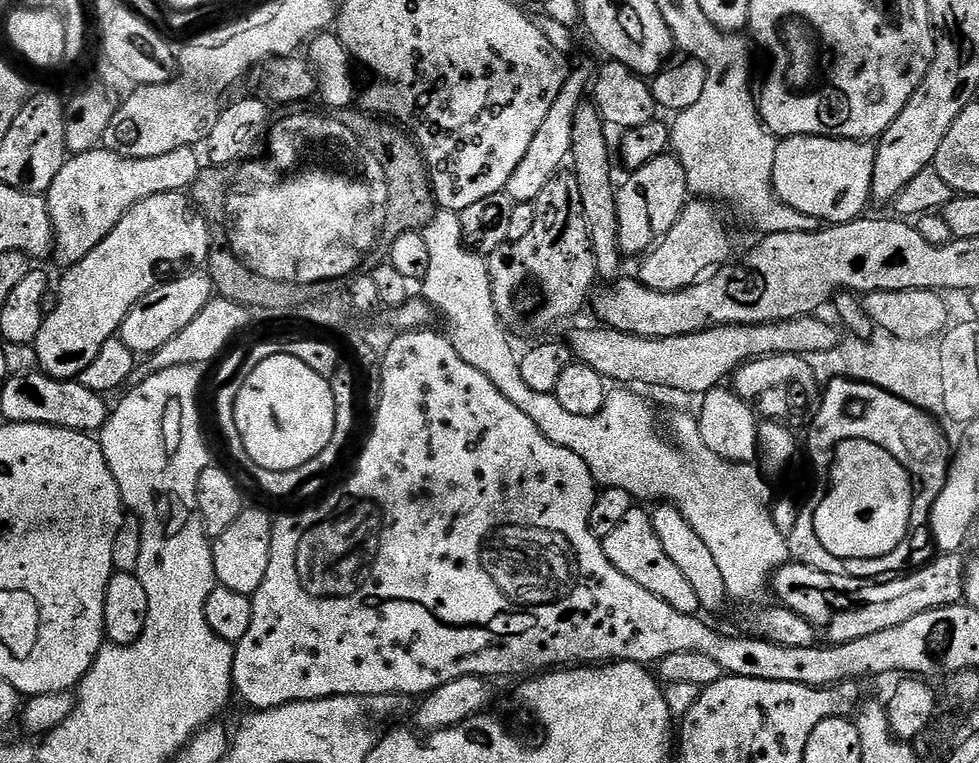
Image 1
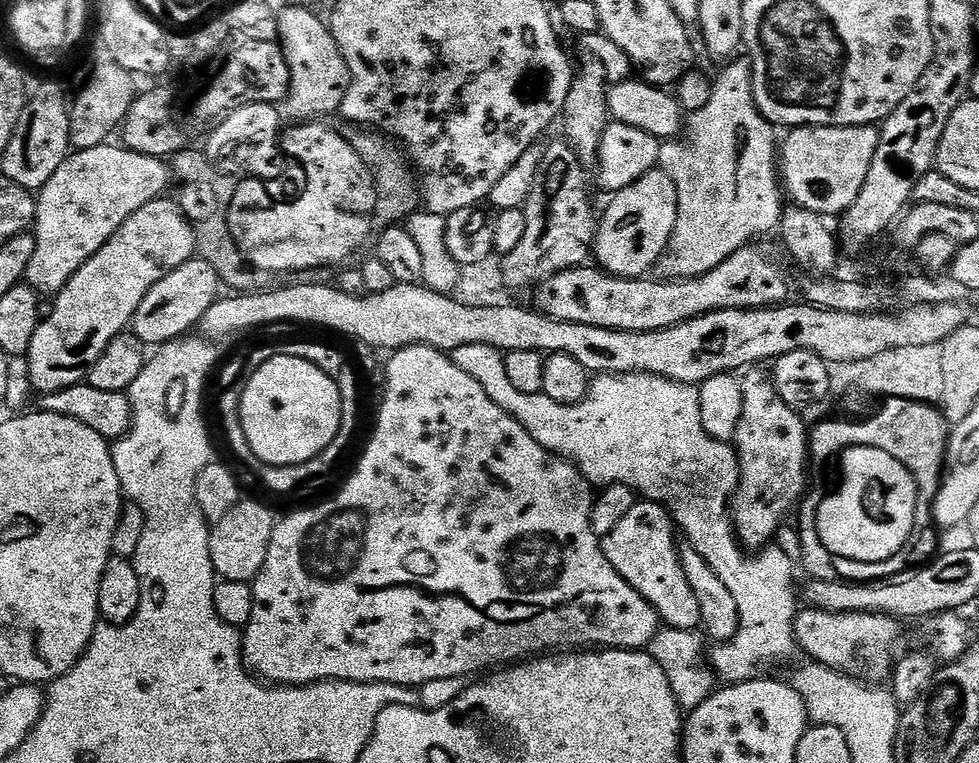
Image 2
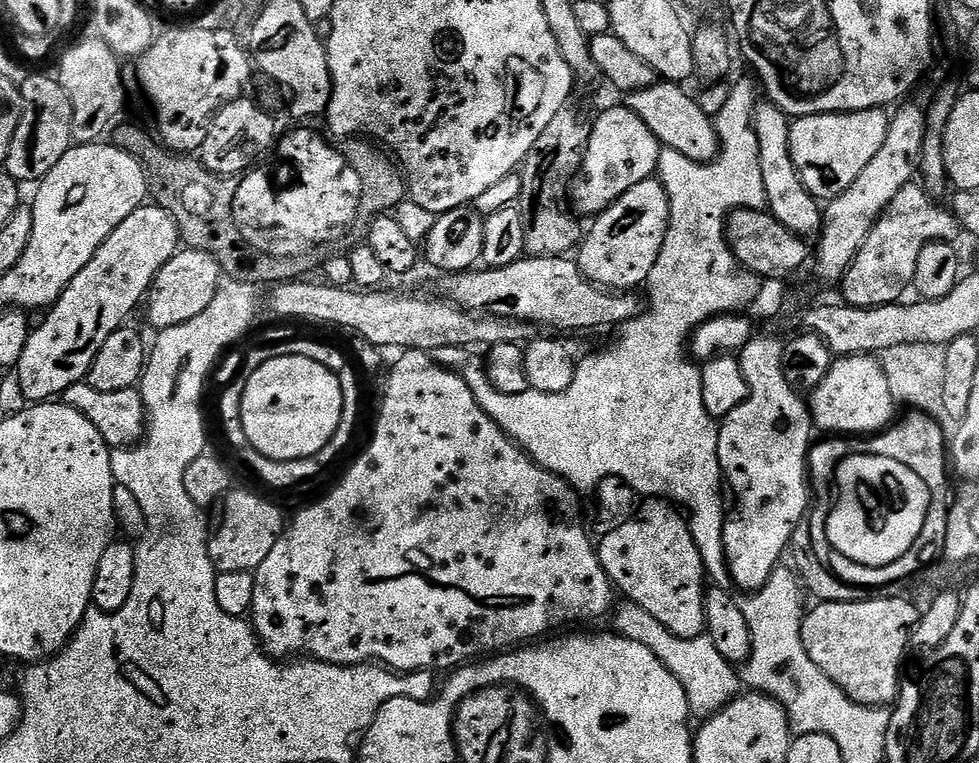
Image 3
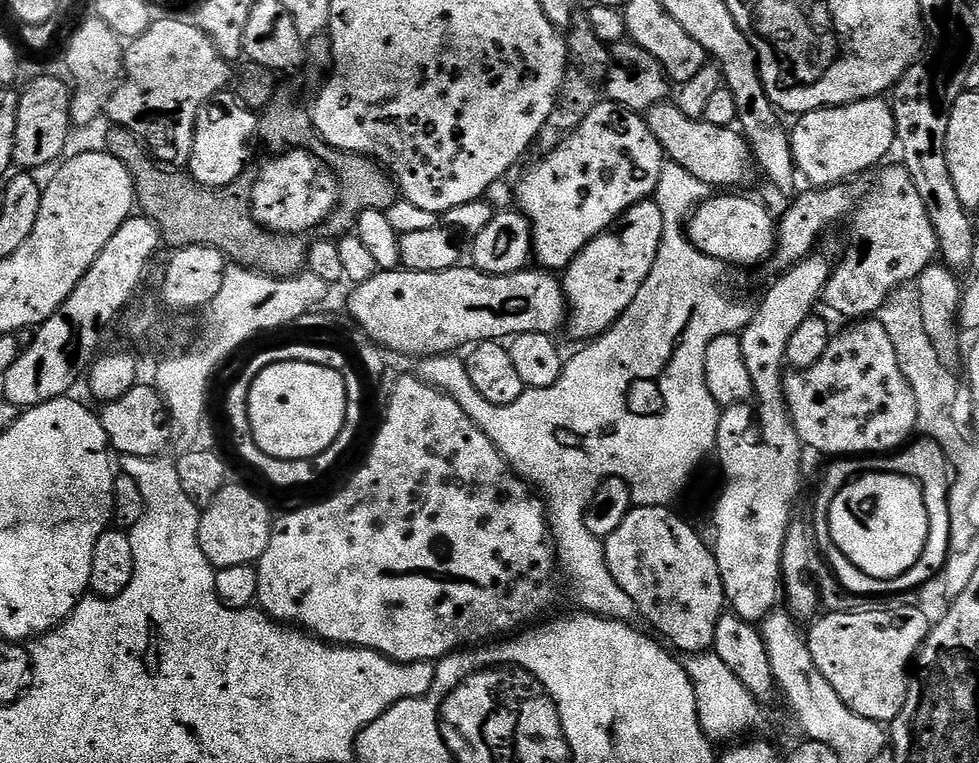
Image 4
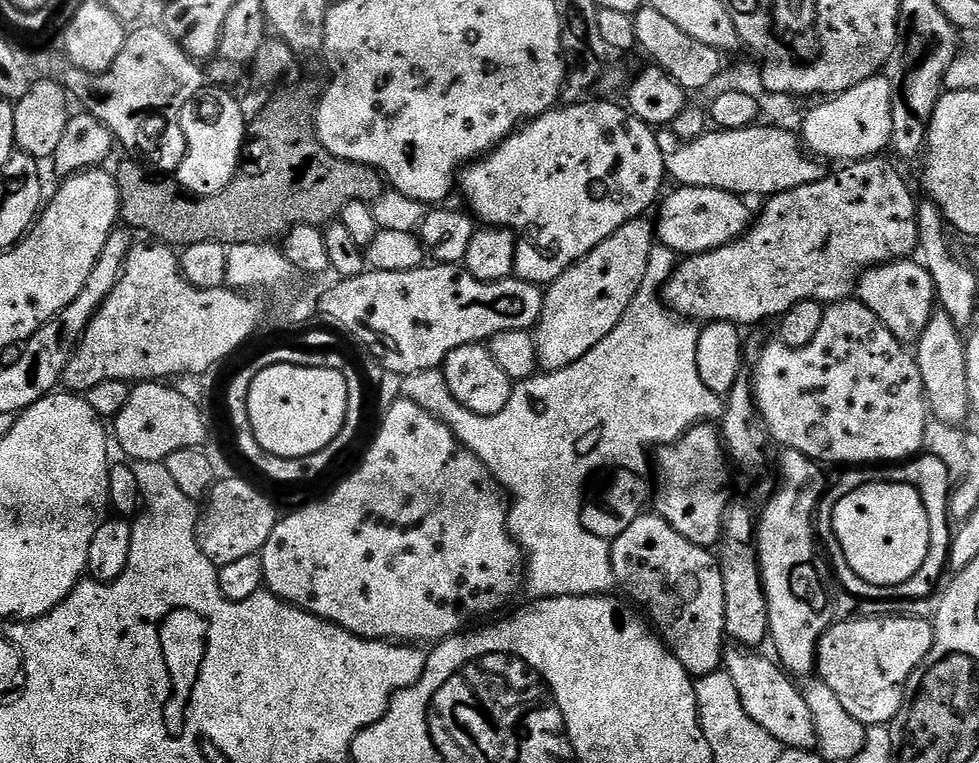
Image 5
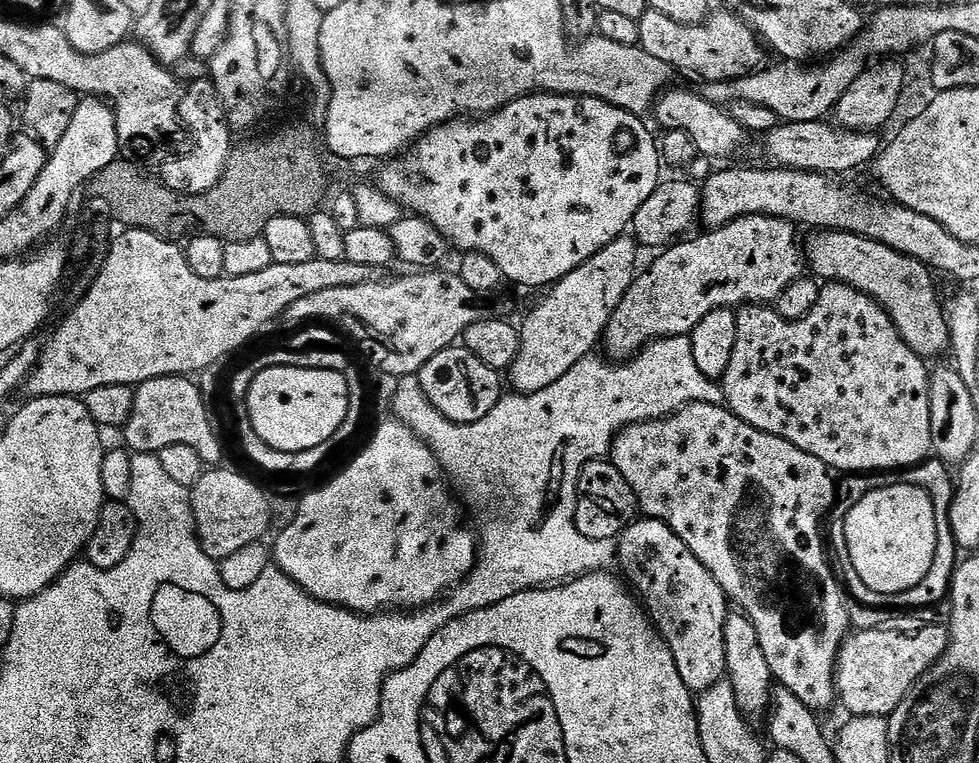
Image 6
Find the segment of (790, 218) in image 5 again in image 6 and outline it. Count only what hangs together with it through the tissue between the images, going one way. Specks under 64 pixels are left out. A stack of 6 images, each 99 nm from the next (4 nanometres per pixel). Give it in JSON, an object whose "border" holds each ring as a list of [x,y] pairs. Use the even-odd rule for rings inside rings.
{"border":[[[743,216],[725,228],[713,228],[705,231],[705,236],[693,235],[663,249],[657,255],[660,257],[645,272],[643,269],[637,275],[630,290],[626,290],[622,302],[614,310],[602,341],[602,348],[608,351],[607,359],[623,362],[633,359],[656,340],[665,340],[671,336],[691,337],[694,326],[698,326],[698,322],[702,322],[710,310],[771,305],[788,286],[801,279],[800,267],[803,269],[806,261],[801,241],[796,241],[796,232],[797,225],[791,220],[777,216]]]}

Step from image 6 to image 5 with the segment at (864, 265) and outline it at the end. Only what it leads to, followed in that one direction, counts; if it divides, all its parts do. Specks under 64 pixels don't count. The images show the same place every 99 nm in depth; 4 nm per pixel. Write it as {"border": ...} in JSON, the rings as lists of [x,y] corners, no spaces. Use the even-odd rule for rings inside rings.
{"border":[[[916,258],[892,260],[889,264],[875,264],[867,268],[860,275],[855,295],[902,342],[919,340],[930,318],[938,311],[935,282]]]}

